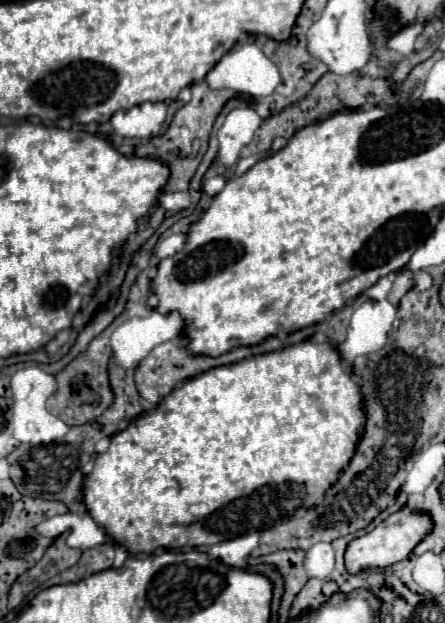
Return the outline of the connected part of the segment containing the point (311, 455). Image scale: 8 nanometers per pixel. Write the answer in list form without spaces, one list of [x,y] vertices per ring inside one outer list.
[[[301,341],[283,351],[273,351],[265,355],[257,355],[251,359],[243,359],[239,363],[223,365],[209,369],[205,373],[195,375],[191,381],[185,381],[175,393],[169,393],[155,411],[143,413],[139,419],[131,421],[125,429],[109,437],[109,447],[105,453],[95,455],[95,467],[83,481],[83,503],[87,513],[93,517],[97,525],[101,525],[109,537],[109,541],[123,545],[129,553],[153,553],[159,547],[165,549],[181,549],[181,547],[203,547],[215,545],[227,539],[235,539],[239,535],[251,531],[263,531],[273,523],[285,521],[299,507],[313,507],[323,493],[337,481],[341,469],[355,455],[355,447],[363,433],[363,399],[359,387],[353,383],[351,373],[343,371],[343,363],[333,343],[311,343]]]

